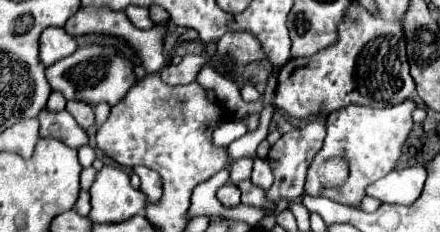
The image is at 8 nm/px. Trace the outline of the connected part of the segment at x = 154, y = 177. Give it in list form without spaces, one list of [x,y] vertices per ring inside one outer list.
[[[134,167],[134,173],[140,177],[142,181],[140,189],[146,193],[148,201],[158,203],[158,199],[162,197],[162,177],[148,167]]]

